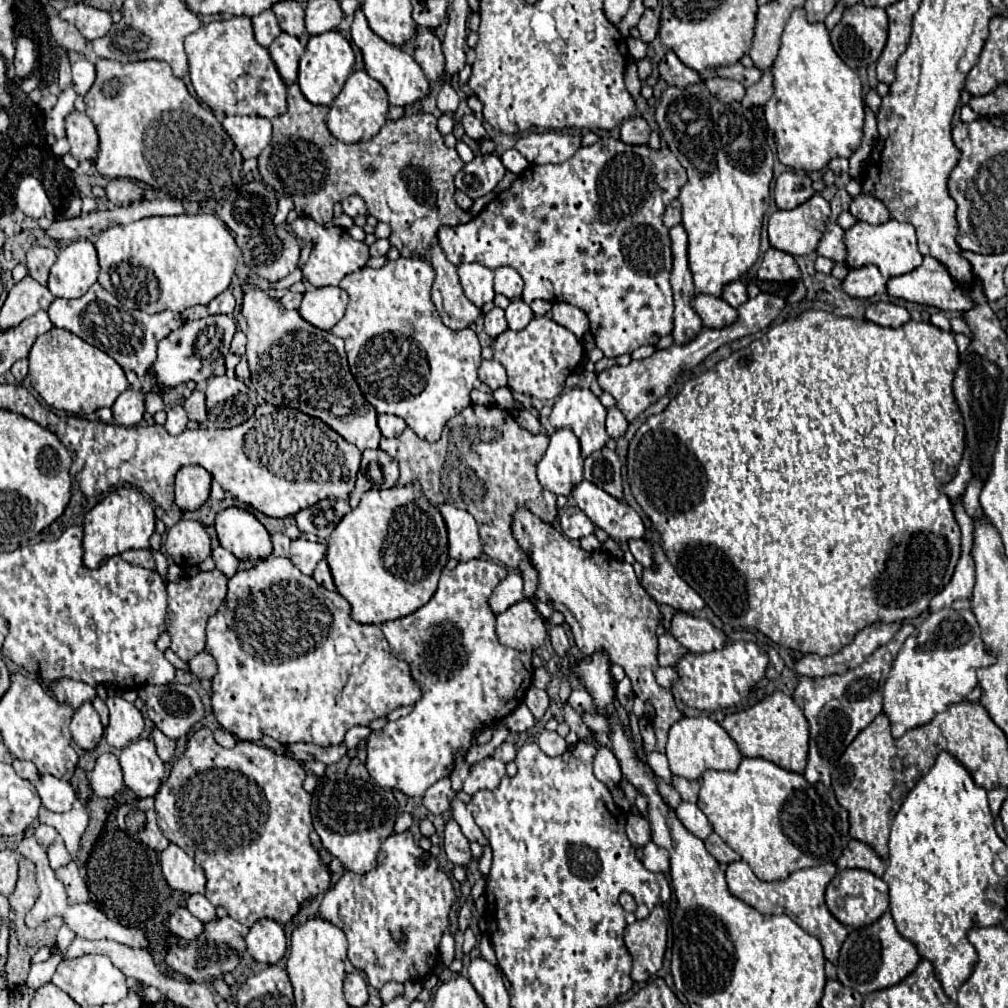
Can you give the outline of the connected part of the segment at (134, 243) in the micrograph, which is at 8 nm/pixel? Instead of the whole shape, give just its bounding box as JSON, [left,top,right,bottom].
[96,214,238,314]

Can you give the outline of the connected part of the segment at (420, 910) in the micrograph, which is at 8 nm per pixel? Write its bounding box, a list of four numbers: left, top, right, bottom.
[320,830,456,990]

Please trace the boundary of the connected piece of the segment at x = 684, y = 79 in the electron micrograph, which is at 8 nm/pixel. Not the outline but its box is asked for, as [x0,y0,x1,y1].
[658,50,702,88]

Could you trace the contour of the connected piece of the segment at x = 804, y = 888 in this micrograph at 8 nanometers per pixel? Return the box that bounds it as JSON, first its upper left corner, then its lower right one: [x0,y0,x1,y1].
[726,860,848,962]

